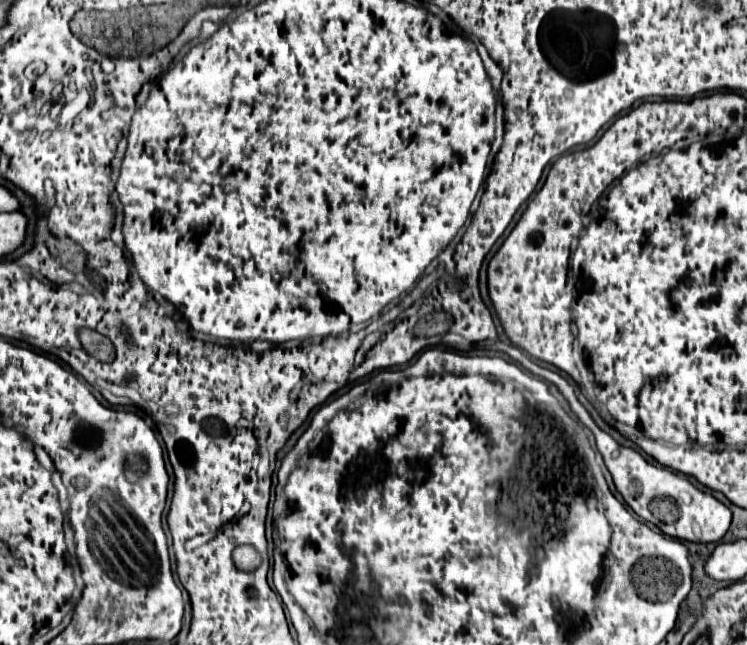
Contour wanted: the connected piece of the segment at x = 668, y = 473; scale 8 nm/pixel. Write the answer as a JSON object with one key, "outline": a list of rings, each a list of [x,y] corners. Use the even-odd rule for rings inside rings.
{"outline":[[[519,350],[519,364],[525,366],[529,372],[537,374],[539,378],[553,382],[559,392],[569,400],[571,410],[577,414],[577,418],[593,432],[597,440],[597,450],[603,454],[605,466],[613,476],[615,488],[621,492],[623,500],[633,508],[633,512],[643,518],[645,522],[655,524],[663,534],[679,538],[679,540],[689,540],[689,542],[719,542],[725,532],[729,530],[731,524],[731,510],[715,500],[711,494],[701,492],[697,486],[693,486],[683,474],[677,474],[669,468],[663,466],[653,466],[649,464],[637,450],[621,446],[617,440],[613,440],[607,432],[603,432],[591,418],[591,414],[585,410],[585,406],[577,400],[574,387],[569,381],[554,369],[537,366],[523,350]]]}

